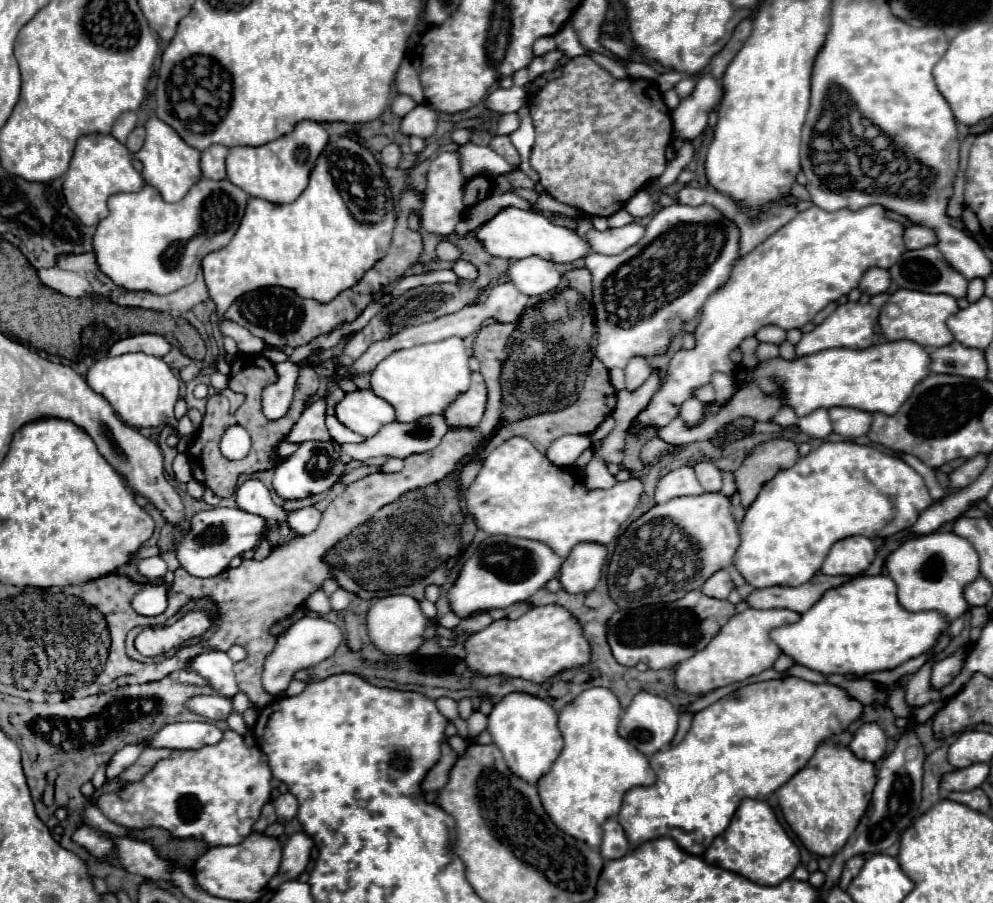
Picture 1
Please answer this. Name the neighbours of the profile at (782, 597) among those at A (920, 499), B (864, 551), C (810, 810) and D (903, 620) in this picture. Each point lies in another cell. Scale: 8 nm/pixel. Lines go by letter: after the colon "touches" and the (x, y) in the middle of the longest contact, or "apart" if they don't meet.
A: touches (784, 586)
B: touches (835, 575)
C: apart
D: touches (826, 592)

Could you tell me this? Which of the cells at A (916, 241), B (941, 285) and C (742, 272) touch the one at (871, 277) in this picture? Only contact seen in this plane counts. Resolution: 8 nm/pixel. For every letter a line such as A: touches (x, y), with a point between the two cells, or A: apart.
A: apart
B: touches (890, 276)
C: touches (870, 268)

